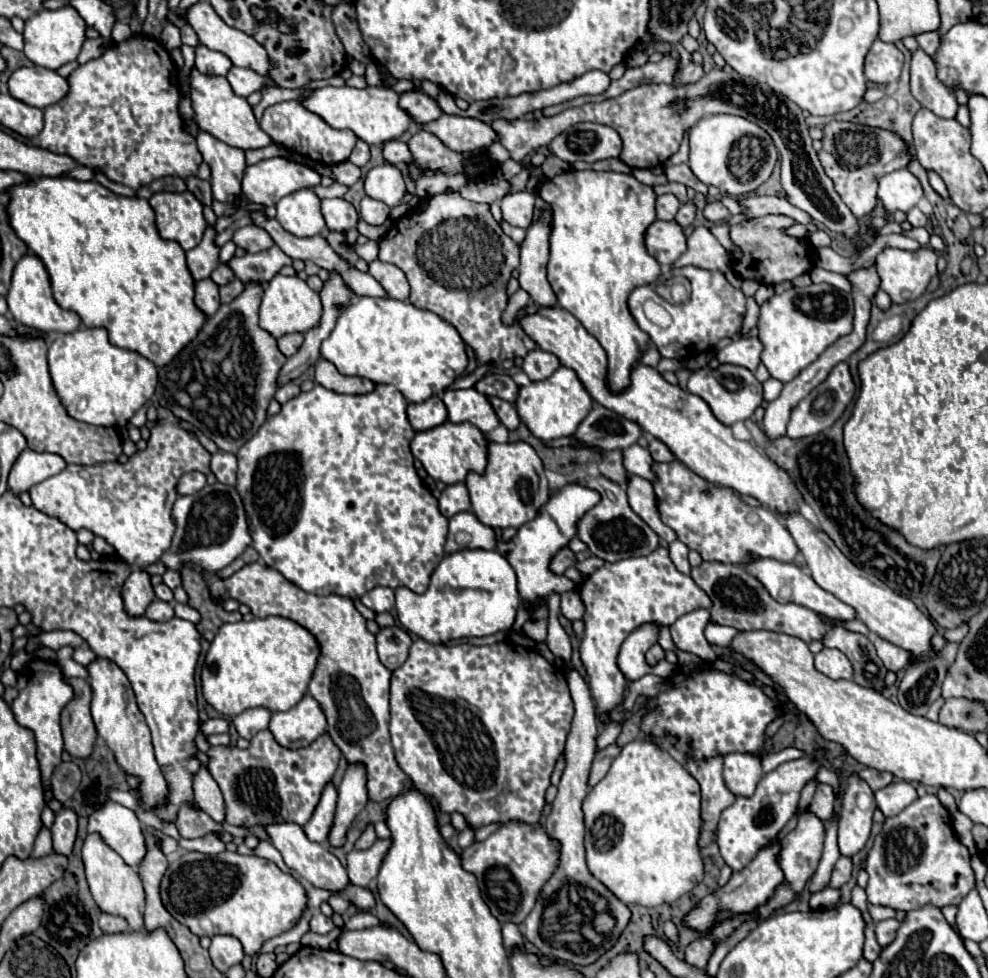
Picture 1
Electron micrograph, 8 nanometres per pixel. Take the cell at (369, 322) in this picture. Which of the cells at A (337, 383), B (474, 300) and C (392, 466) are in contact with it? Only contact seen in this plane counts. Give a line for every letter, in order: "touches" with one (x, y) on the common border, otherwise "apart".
A: touches (347, 375)
B: touches (440, 317)
C: touches (397, 389)

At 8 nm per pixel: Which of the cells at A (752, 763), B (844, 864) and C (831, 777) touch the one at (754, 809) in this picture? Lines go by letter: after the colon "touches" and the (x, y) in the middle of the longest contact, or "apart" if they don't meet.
A: touches (753, 790)
B: apart
C: touches (817, 770)

